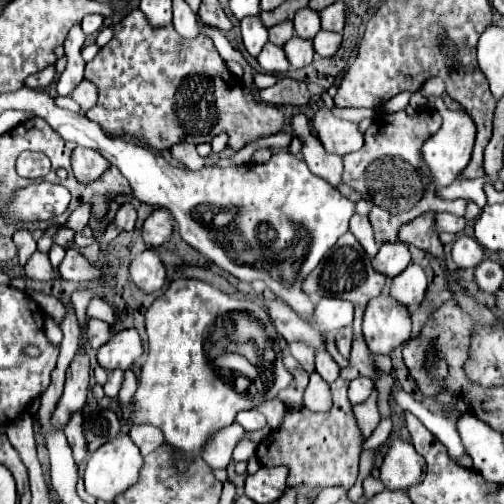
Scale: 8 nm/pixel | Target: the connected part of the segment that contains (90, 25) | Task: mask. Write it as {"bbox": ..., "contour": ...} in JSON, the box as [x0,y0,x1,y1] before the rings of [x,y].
{"bbox":[81,15,103,35],"contour":[[[87,15],[87,17],[81,21],[83,33],[85,33],[85,35],[93,35],[95,31],[101,29],[101,23],[103,23],[103,17],[101,17],[101,15]]]}

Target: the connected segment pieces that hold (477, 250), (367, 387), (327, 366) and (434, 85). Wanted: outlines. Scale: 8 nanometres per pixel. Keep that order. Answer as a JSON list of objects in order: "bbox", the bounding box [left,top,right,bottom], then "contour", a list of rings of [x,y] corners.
[{"bbox":[453,235,483,269],"contour":[[[461,235],[455,243],[453,243],[453,261],[459,269],[467,269],[467,267],[477,267],[477,263],[481,263],[483,259],[483,247],[467,235]]]},{"bbox":[349,377,373,403],"contour":[[[355,377],[351,383],[349,383],[349,399],[351,403],[361,403],[369,397],[373,389],[373,381],[369,377]]]},{"bbox":[315,351,339,383],"contour":[[[319,351],[315,355],[315,371],[327,381],[327,383],[333,383],[339,375],[339,365],[331,359],[331,355],[327,351]]]},{"bbox":[421,77,445,95],"contour":[[[431,77],[421,87],[421,95],[441,95],[441,93],[445,93],[445,81],[441,77]]]}]

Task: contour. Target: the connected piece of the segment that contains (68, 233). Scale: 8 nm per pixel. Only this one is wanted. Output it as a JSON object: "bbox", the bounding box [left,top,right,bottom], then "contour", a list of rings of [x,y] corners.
{"bbox":[53,226,75,250],"contour":[[[63,226],[60,227],[58,232],[54,235],[53,241],[55,244],[60,245],[67,250],[70,248],[70,244],[74,240],[74,236],[75,231],[66,226]]]}

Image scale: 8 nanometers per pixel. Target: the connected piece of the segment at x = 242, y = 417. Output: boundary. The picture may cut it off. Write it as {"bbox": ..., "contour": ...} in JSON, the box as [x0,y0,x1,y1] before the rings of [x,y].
{"bbox":[237,409,267,431],"contour":[[[251,409],[251,411],[241,411],[237,415],[237,423],[241,427],[245,427],[245,431],[257,431],[257,429],[263,429],[267,423],[265,423],[265,415]]]}

